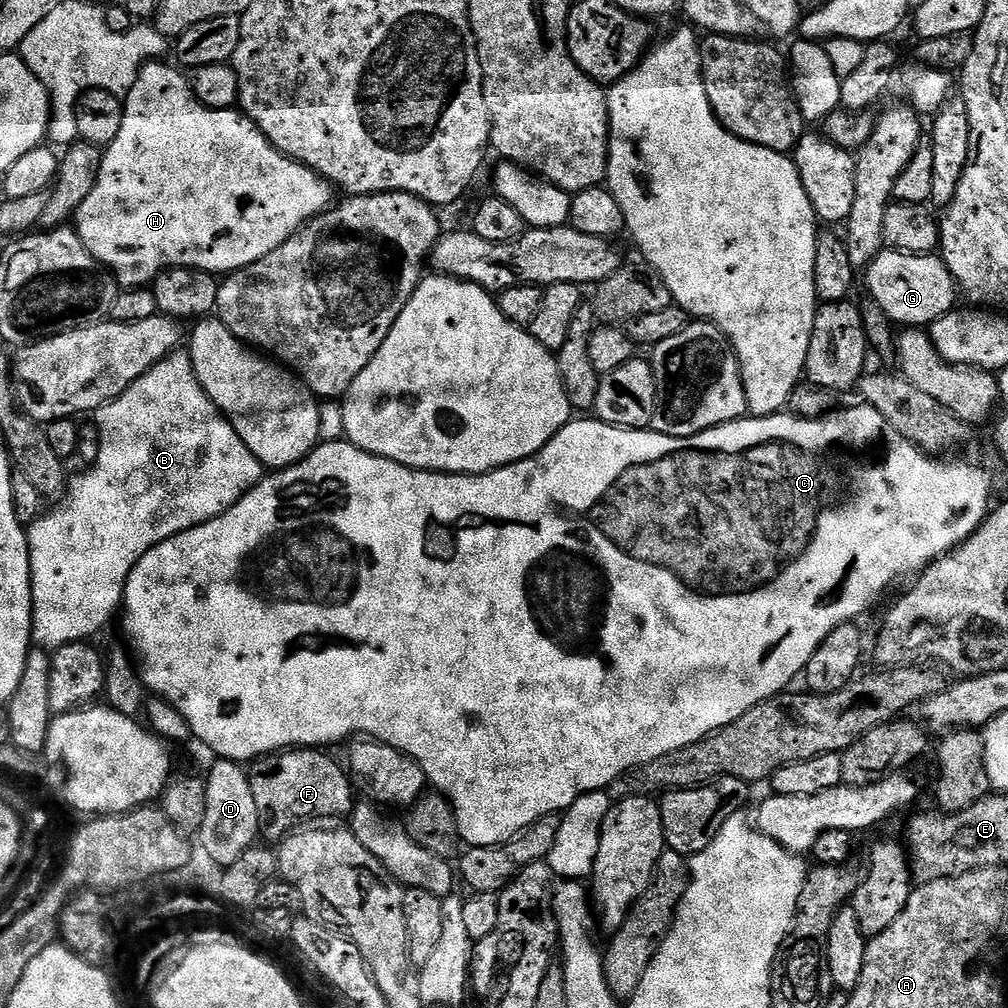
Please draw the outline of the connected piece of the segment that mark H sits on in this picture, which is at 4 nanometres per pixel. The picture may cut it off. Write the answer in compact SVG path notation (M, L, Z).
M149 62L140 69L140 73L134 78L134 86L130 86L128 95L122 100L124 105L122 130L118 130L118 138L114 138L114 142L103 149L104 157L98 174L98 182L94 186L90 198L86 198L86 202L82 202L82 206L74 217L76 233L82 238L86 250L90 250L90 254L94 254L94 258L99 264L103 264L124 288L151 285L156 277L168 268L197 268L213 274L236 272L239 268L245 268L258 262L258 258L266 258L266 254L270 254L270 250L278 250L278 246L282 246L282 242L291 238L309 220L327 212L333 203L333 185L323 180L317 172L310 170L304 164L300 164L288 156L283 156L269 142L266 134L262 134L262 130L258 130L255 122L249 116L245 116L243 112L230 108L208 108L193 96L189 77L179 67L173 66L171 63L169 63L170 65L164 63Z

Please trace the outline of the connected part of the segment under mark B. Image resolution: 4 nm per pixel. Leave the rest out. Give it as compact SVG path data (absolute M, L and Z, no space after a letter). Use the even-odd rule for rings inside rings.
M184 350L171 352L165 360L158 362L146 374L142 374L142 378L138 378L121 396L108 401L101 408L97 408L94 413L94 423L97 430L100 431L101 440L95 464L84 470L86 472L81 476L76 476L73 480L71 477L62 499L57 503L61 504L53 512L51 509L47 514L41 516L35 524L31 525L28 532L28 546L32 549L32 570L33 573L38 574L39 587L40 584L44 587L44 596L49 600L48 612L37 611L34 616L34 644L37 649L59 650L65 644L78 644L87 641L92 638L88 636L102 631L111 622L112 615L116 611L118 613L121 611L124 603L124 588L128 585L130 574L137 562L149 550L164 540L174 539L179 532L189 532L194 526L218 518L226 510L230 510L230 506L237 504L266 475L264 465L260 463L258 458L254 458L254 454L250 454L246 442L242 442L242 438L238 438L232 423L216 409L216 403L208 397L206 390L202 390L202 386L194 374L192 357ZM80 552L84 552L85 556L84 572L80 569L79 562L76 561Z

